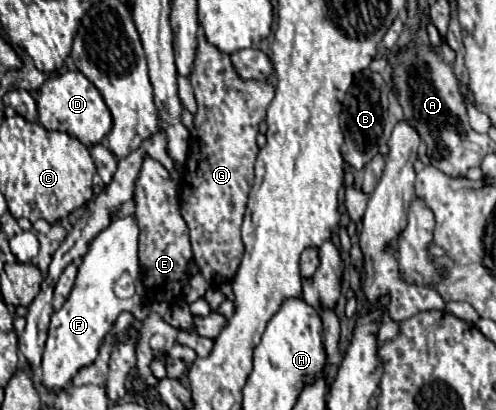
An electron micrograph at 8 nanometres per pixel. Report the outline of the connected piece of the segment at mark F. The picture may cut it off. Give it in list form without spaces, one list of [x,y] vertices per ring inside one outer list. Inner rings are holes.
[[[114,211],[110,215],[110,225],[100,231],[92,241],[78,265],[78,275],[74,287],[62,305],[50,319],[48,339],[42,353],[42,383],[50,391],[58,391],[70,385],[76,371],[92,363],[98,355],[98,347],[112,329],[112,323],[122,311],[130,311],[138,321],[150,315],[150,303],[144,297],[142,267],[138,259],[138,225],[132,215],[122,215]],[[128,273],[136,283],[136,293],[130,299],[118,299],[114,295],[114,283]]]

